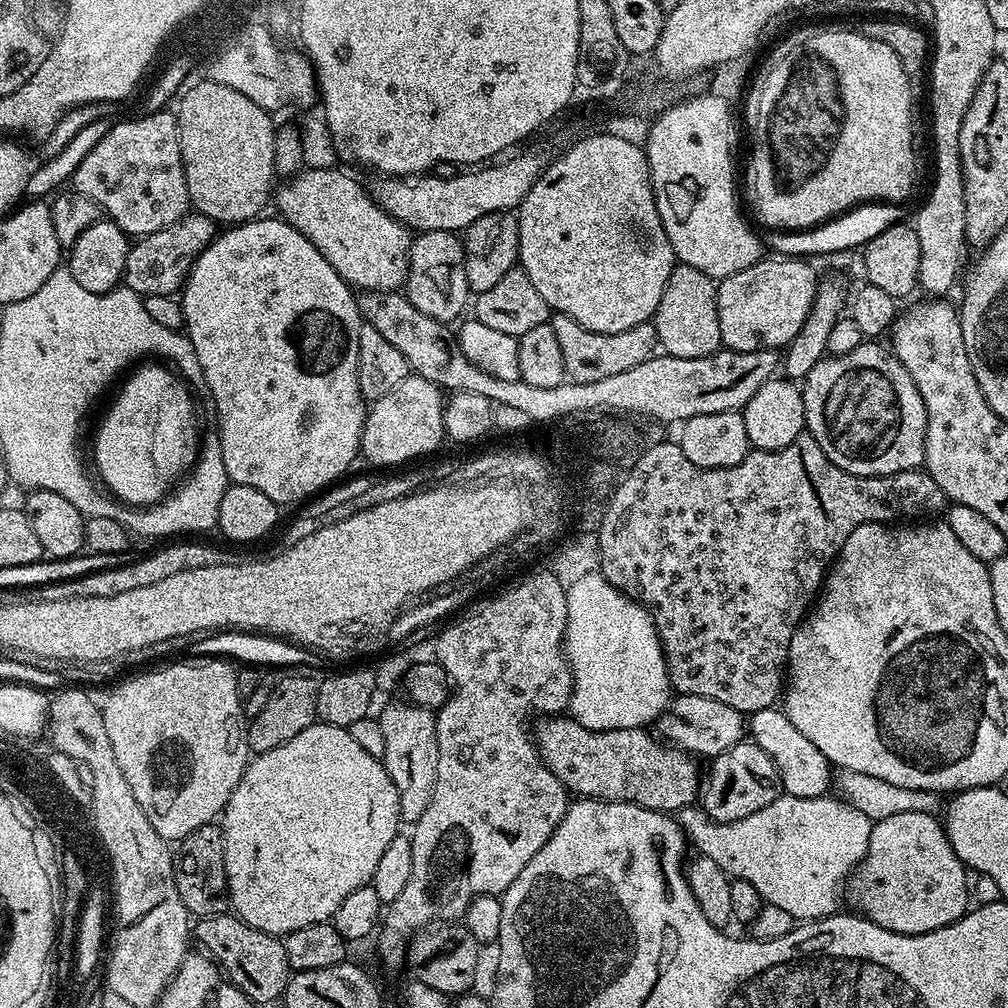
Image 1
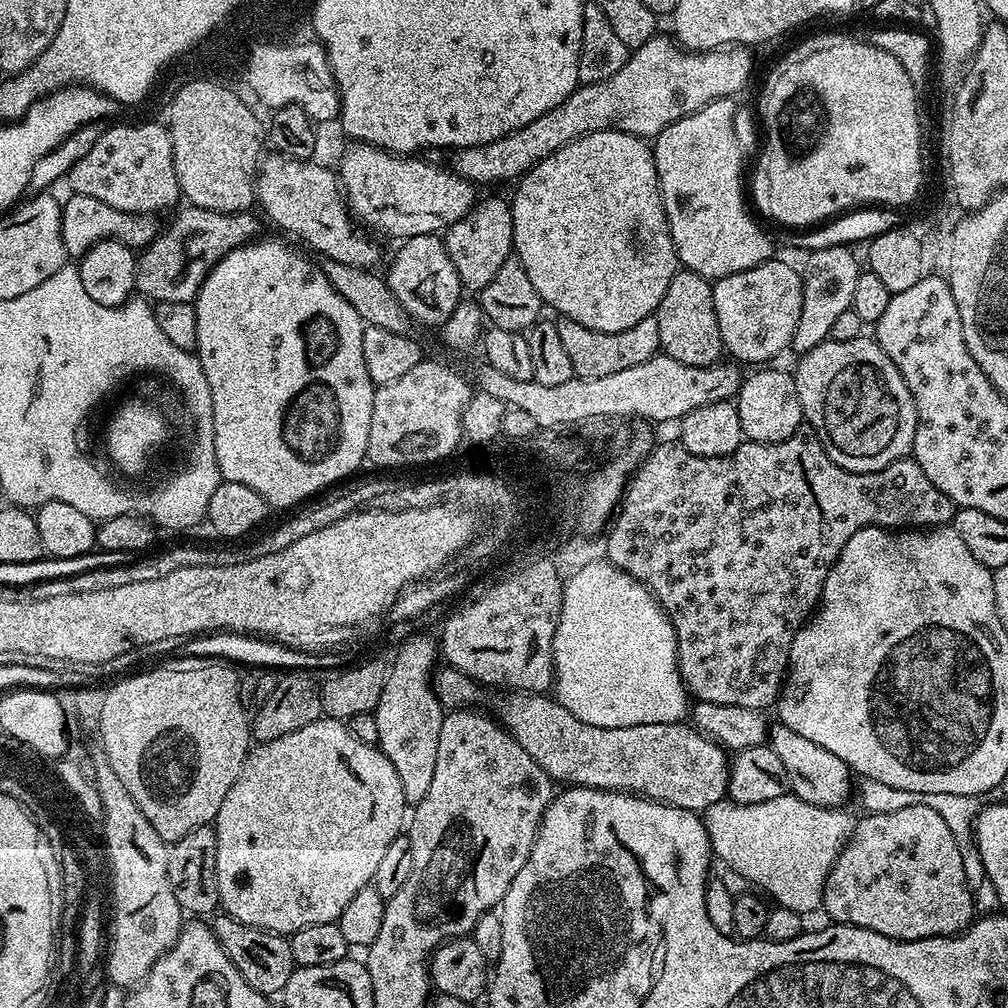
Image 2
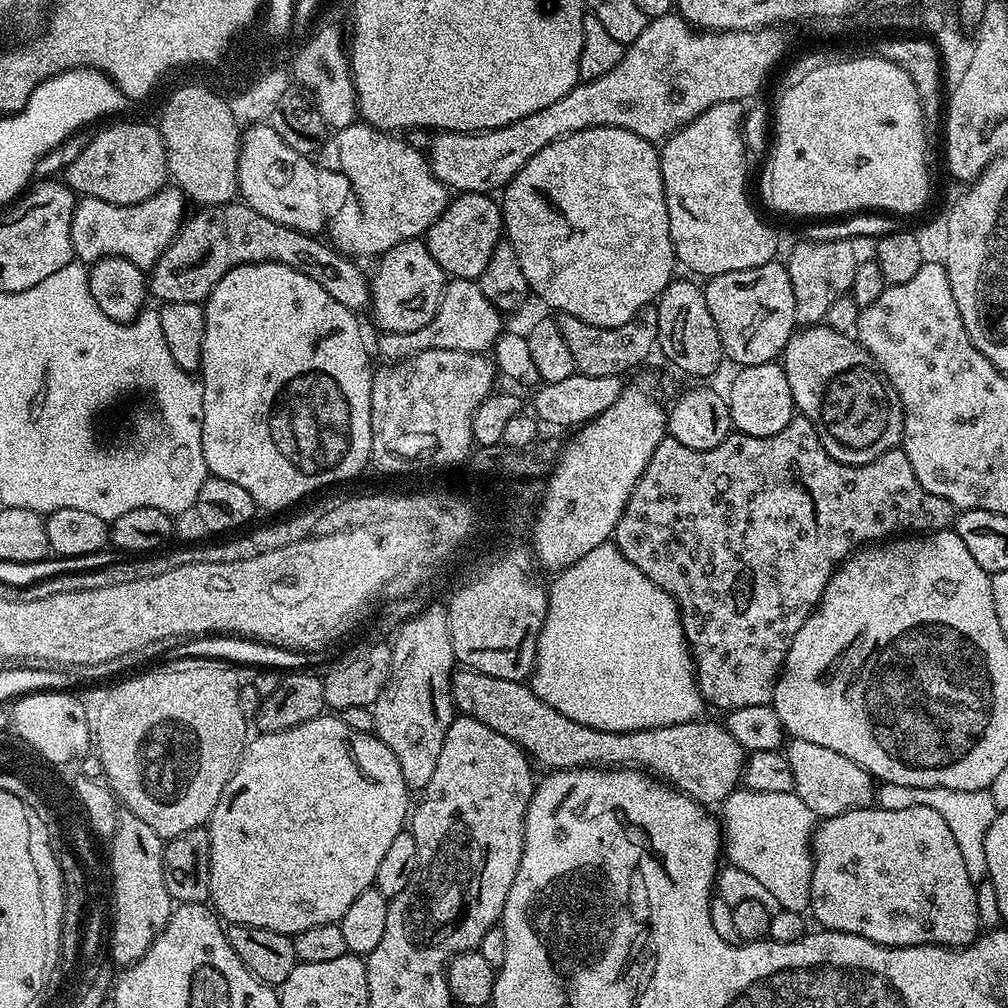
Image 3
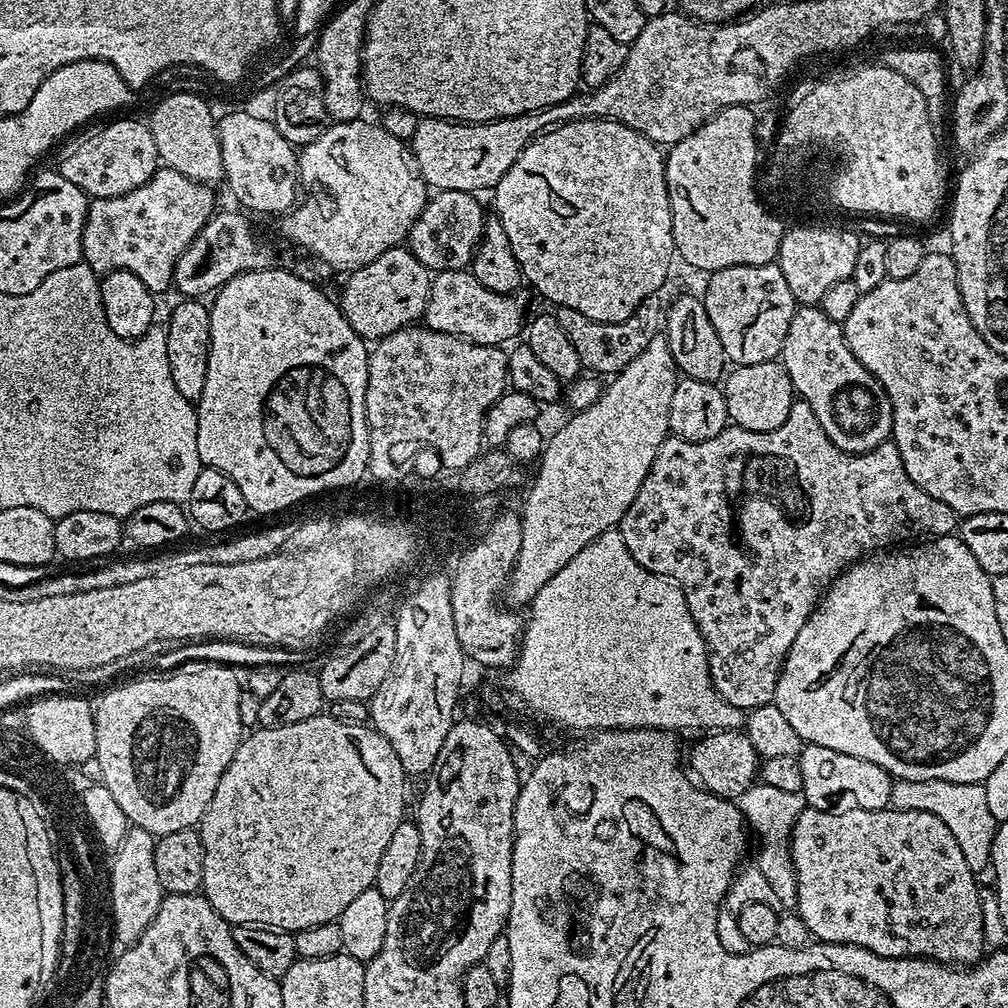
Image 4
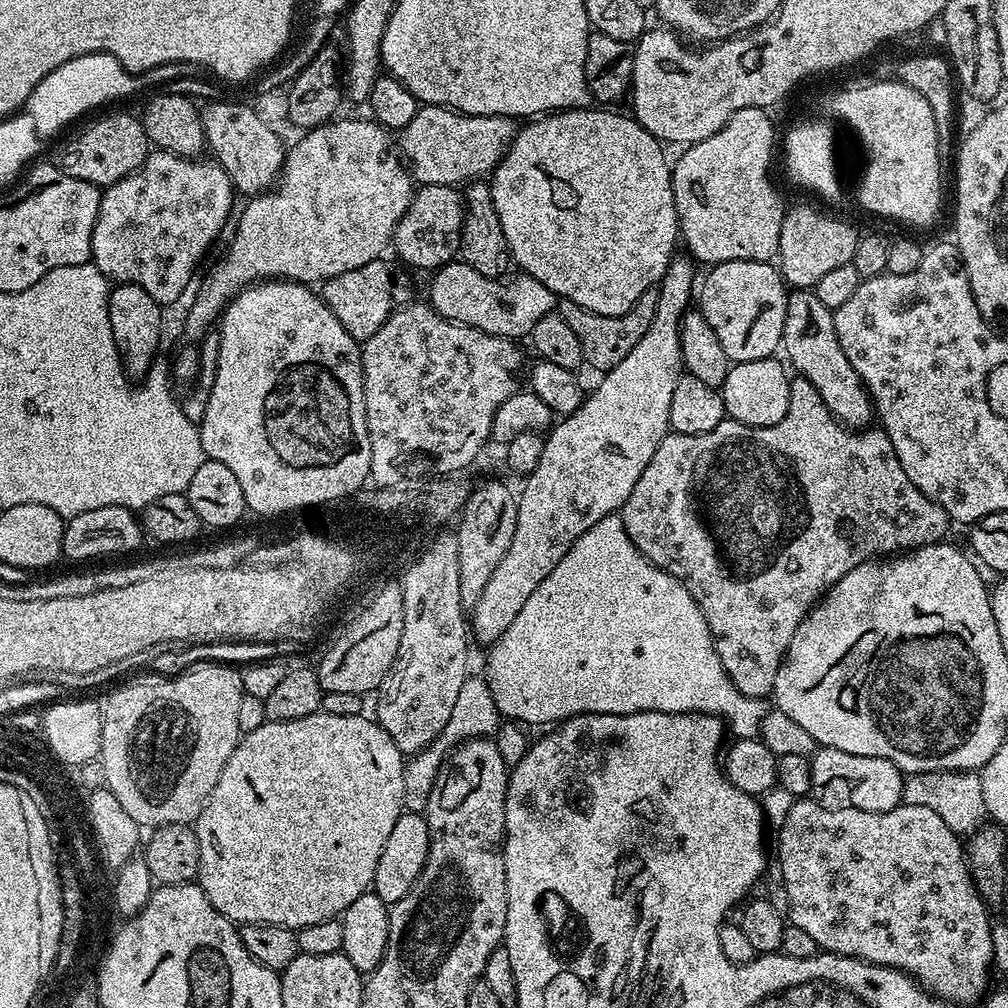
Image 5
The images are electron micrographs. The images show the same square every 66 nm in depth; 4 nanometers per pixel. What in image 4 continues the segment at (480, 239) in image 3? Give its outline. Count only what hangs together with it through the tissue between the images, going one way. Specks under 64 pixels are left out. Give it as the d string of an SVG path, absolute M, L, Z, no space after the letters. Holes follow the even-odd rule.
M439 191L431 195L422 214L408 232L407 243L412 253L429 271L467 269L472 262L484 234L484 212L473 193L466 191Z

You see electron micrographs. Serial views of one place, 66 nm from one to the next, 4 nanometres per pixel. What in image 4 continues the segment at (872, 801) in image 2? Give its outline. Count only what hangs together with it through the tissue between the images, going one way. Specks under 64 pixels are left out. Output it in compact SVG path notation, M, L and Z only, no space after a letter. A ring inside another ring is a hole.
M896 780L892 786L891 807L898 810L922 810L942 818L942 822L950 829L950 834L957 839L966 864L974 874L980 874L991 863L992 842L995 836L998 821L990 812L987 805L986 790L983 784L958 783L941 780Z

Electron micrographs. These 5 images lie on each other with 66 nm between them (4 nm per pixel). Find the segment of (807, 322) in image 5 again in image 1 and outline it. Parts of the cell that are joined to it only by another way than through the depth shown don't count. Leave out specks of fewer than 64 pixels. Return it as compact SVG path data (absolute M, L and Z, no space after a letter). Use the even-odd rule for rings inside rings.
M865 342L854 346L850 354L825 355L802 381L807 435L816 439L834 466L855 476L889 476L917 470L924 463L928 419L922 394L918 394L918 386L914 386L906 366L885 345L884 348L880 342Z

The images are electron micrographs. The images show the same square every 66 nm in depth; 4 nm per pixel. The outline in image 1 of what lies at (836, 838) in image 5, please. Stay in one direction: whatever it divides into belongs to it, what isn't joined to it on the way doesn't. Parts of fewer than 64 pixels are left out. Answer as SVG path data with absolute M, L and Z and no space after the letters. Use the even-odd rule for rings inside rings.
M903 812L873 823L863 860L846 881L846 900L870 922L891 932L913 936L950 926L969 911L970 895L966 890L966 865L954 854L948 833L931 812Z

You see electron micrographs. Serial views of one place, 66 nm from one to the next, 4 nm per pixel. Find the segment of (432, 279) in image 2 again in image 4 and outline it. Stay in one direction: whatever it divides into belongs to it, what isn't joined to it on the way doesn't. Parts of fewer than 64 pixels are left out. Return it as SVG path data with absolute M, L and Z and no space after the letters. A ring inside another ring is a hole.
M397 246L386 250L374 262L364 268L355 268L347 273L344 289L338 295L342 314L354 326L354 330L365 341L375 342L394 334L400 328L417 323L416 320L428 310L428 299L432 293L433 273L414 256L408 246Z

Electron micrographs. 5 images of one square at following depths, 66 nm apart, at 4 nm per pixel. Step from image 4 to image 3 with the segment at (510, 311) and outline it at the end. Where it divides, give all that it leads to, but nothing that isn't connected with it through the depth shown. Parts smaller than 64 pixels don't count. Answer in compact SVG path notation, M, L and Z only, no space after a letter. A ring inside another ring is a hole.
M449 279L440 295L440 305L434 318L422 330L403 333L399 338L380 338L376 348L381 361L395 362L415 352L441 348L442 350L462 350L463 352L483 352L495 349L496 340L505 331L505 317L482 294L476 280Z

